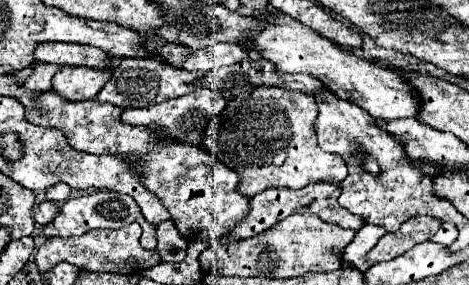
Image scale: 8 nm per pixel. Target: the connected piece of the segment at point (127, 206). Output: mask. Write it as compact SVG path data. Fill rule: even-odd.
M97 191L93 195L85 195L85 197L77 197L77 199L69 199L59 215L43 227L45 237L77 237L83 235L91 229L99 229L99 227L107 227L107 229L123 229L129 223L139 223L143 227L143 237L141 237L141 245L145 249L155 249L157 239L155 239L155 225L151 225L149 221L145 221L141 209L137 207L137 203L125 195L125 193L115 193L115 191Z

